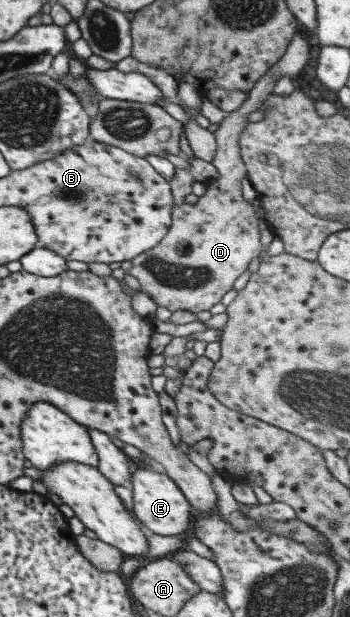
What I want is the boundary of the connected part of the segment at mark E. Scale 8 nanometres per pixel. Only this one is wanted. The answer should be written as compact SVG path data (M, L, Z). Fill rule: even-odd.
M138 464L135 471L130 473L129 484L133 498L133 516L143 528L147 527L159 536L175 536L190 527L195 512L177 485L165 473L153 472Z

